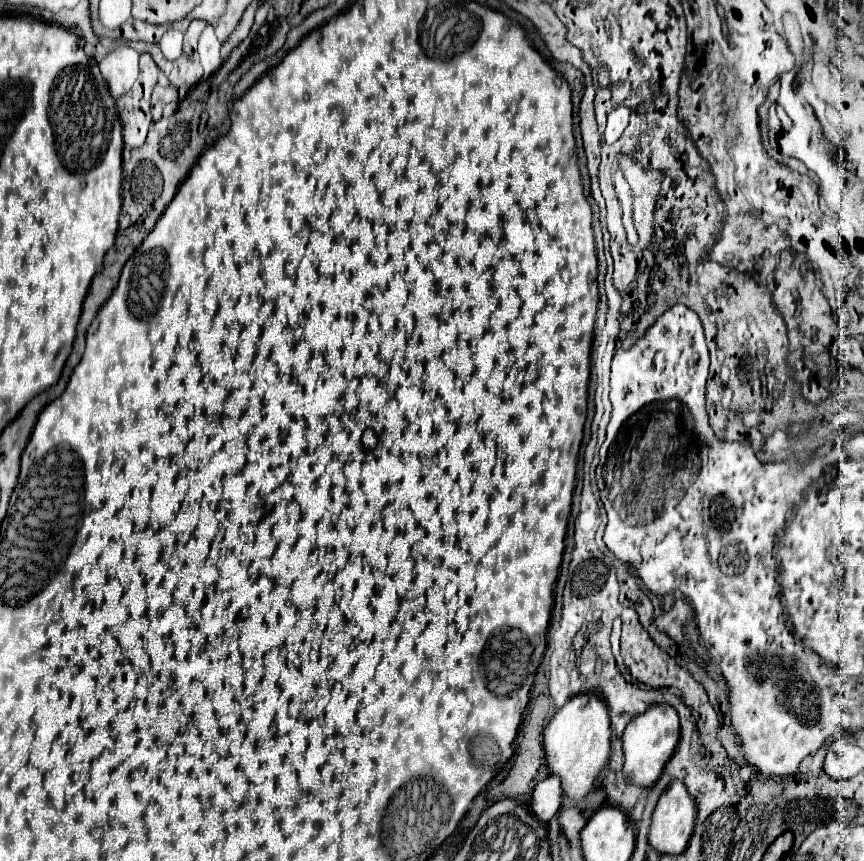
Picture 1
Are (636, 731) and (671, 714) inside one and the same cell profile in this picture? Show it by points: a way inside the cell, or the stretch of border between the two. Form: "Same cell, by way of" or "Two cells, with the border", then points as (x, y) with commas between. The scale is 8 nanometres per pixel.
Same cell, by way of (649, 732)

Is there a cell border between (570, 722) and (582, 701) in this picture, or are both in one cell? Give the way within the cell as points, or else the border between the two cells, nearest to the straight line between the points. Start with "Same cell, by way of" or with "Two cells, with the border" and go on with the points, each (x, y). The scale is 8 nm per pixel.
Same cell, by way of (573, 710)

